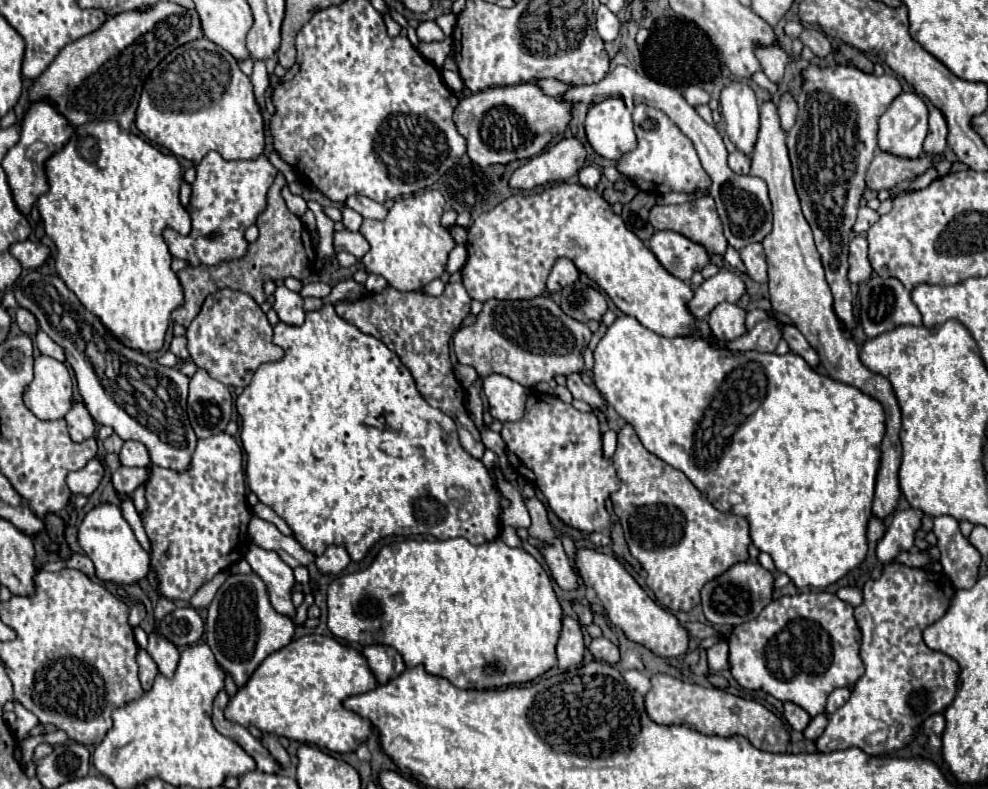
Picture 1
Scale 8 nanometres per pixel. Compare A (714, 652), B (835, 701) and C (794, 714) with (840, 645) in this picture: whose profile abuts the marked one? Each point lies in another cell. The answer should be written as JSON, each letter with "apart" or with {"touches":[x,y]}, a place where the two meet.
{"A":{"touches":[728,652]},"B":{"touches":[831,692]},"C":{"touches":[799,706]}}

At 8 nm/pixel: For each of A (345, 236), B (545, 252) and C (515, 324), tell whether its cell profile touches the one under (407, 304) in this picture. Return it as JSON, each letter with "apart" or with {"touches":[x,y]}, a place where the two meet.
{"A":"apart","B":{"touches":[467,290]},"C":{"touches":[474,423]}}

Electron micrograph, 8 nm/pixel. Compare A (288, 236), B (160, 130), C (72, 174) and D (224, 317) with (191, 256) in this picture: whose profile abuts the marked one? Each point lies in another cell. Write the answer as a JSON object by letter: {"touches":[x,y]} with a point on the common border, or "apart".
{"A":{"touches":[222,260]},"B":{"touches":[226,158]},"C":{"touches":[177,232]},"D":"apart"}

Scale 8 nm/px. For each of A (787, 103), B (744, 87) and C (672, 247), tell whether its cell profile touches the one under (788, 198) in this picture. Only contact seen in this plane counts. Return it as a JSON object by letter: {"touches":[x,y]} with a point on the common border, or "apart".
{"A":{"touches":[779,117]},"B":{"touches":[757,131]},"C":"apart"}

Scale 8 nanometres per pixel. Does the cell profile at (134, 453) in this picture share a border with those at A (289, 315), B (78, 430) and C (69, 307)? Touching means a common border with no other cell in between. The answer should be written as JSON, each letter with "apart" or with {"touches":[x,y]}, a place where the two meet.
{"A":"apart","B":"apart","C":{"touches":[145,448]}}

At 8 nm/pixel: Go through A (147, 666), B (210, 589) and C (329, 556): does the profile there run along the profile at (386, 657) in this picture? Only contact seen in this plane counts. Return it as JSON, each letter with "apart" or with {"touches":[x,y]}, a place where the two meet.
{"A":"apart","B":"apart","C":"apart"}

